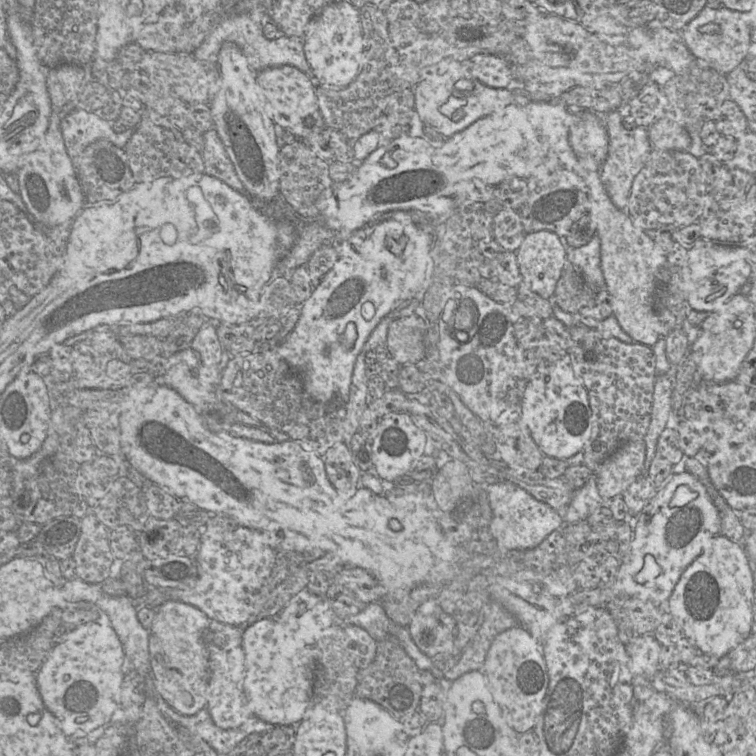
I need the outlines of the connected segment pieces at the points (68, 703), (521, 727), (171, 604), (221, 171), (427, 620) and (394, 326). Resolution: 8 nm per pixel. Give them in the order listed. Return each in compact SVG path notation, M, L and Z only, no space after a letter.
M96 621L70 629L58 638L48 657L36 672L37 687L45 707L54 715L66 737L87 736L99 727L114 721L119 708L122 683L122 665L125 652L111 625Z
M521 625L507 629L491 643L482 671L505 721L512 724L518 734L533 731L548 688L548 670L541 642Z
M166 601L156 609L149 630L150 667L160 697L177 713L191 716L206 707L210 678L204 642L210 619L198 608L181 601Z
M211 129L202 134L204 137L204 146L201 156L204 162L205 173L223 181L245 197L253 197L239 180L216 130Z
M430 598L421 603L407 627L414 643L428 657L432 658L438 654L453 654L455 652L455 620L443 611L436 598Z
M417 315L400 317L389 325L386 347L400 365L414 364L425 358L426 322Z

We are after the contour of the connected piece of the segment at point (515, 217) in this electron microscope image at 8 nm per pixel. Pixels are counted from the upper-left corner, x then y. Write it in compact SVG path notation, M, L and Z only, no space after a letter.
M501 209L494 217L493 237L504 251L516 254L525 235L519 212Z

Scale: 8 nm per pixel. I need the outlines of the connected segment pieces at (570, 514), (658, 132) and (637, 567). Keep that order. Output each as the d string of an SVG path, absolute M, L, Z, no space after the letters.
M593 474L583 487L574 490L568 506L558 512L562 513L565 524L572 524L585 521L602 503L603 499L599 495Z
M668 117L655 121L648 128L648 137L654 150L688 151L691 138L687 130Z
M673 473L656 496L633 519L629 554L621 561L612 585L578 589L557 598L556 618L568 618L589 607L605 607L625 597L666 605L683 571L701 554L705 544L720 534L719 512L704 485L691 473Z

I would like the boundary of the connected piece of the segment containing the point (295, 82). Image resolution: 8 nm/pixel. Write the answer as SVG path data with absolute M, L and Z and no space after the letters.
M284 65L256 73L256 81L265 101L266 111L275 124L289 130L302 141L326 127L319 110L317 88L304 72Z

